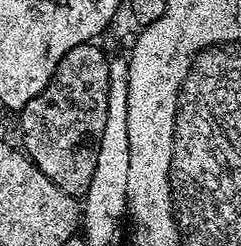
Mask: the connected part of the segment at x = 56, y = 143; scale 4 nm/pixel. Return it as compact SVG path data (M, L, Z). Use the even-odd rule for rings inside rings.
M97 43L80 45L79 47L71 47L71 51L67 51L67 55L63 55L63 59L59 59L59 67L55 67L55 75L51 75L51 79L47 83L47 87L43 91L39 91L39 95L35 95L35 99L31 99L31 103L27 103L19 110L21 117L21 141L24 152L39 167L39 171L43 171L43 175L47 175L49 179L54 181L56 185L63 191L74 195L84 195L89 190L91 183L91 175L95 175L95 159L99 151L99 139L103 139L103 123L107 123L107 87L109 86L109 57L107 53L97 46Z

